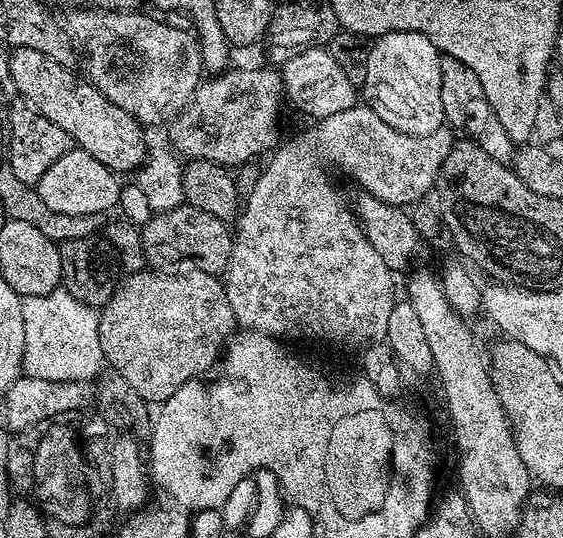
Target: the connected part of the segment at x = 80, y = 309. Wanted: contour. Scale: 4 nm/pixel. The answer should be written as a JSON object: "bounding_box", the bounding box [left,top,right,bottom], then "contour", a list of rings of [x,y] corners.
{"bounding_box":[23,289,105,383],"contour":[[[65,289],[51,291],[47,295],[28,295],[23,299],[25,317],[25,353],[23,370],[45,381],[77,381],[87,383],[98,380],[105,367],[101,337],[99,336],[99,311],[77,301]]]}

